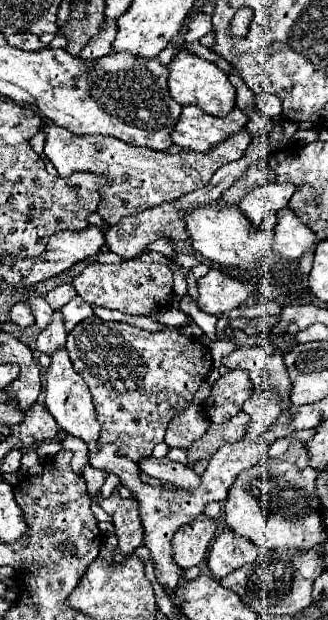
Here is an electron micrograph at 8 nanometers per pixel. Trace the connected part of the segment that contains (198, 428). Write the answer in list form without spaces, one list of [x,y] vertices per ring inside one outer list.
[[[190,405],[184,409],[178,419],[172,419],[166,431],[166,445],[168,447],[190,447],[196,439],[200,439],[206,429],[210,427],[210,421],[204,417],[204,411],[200,405]]]

